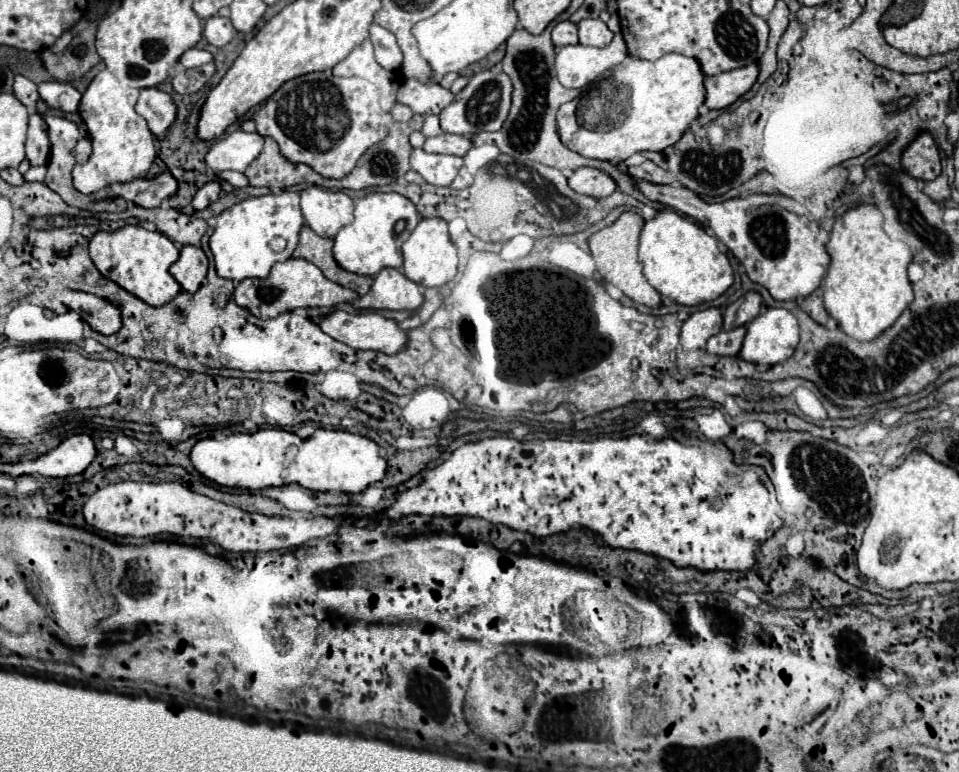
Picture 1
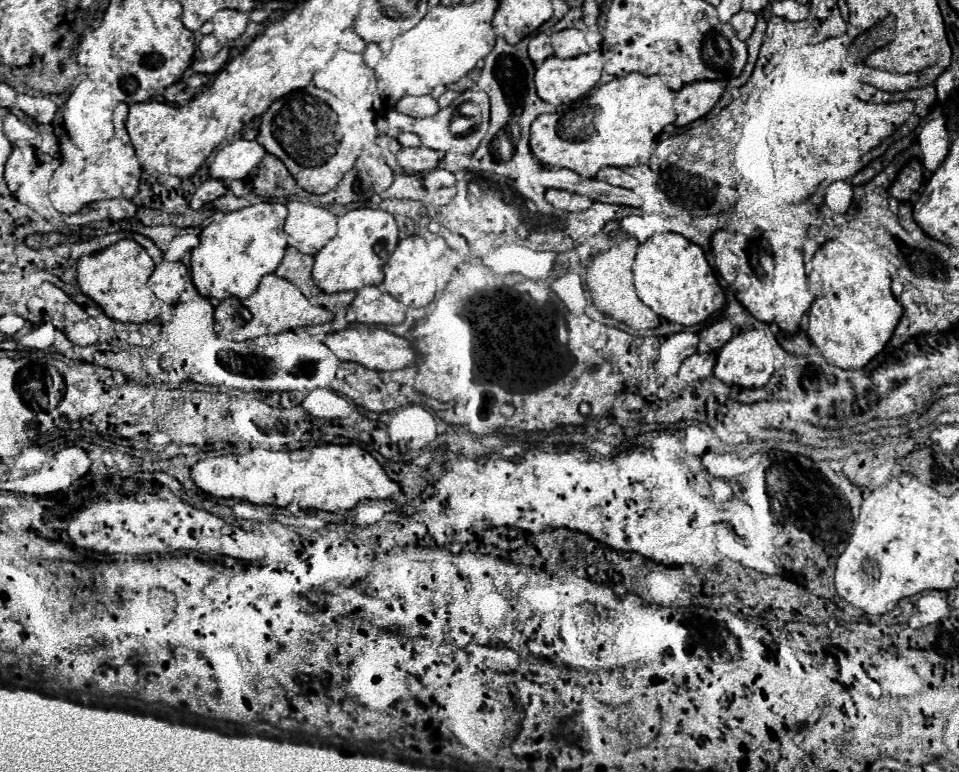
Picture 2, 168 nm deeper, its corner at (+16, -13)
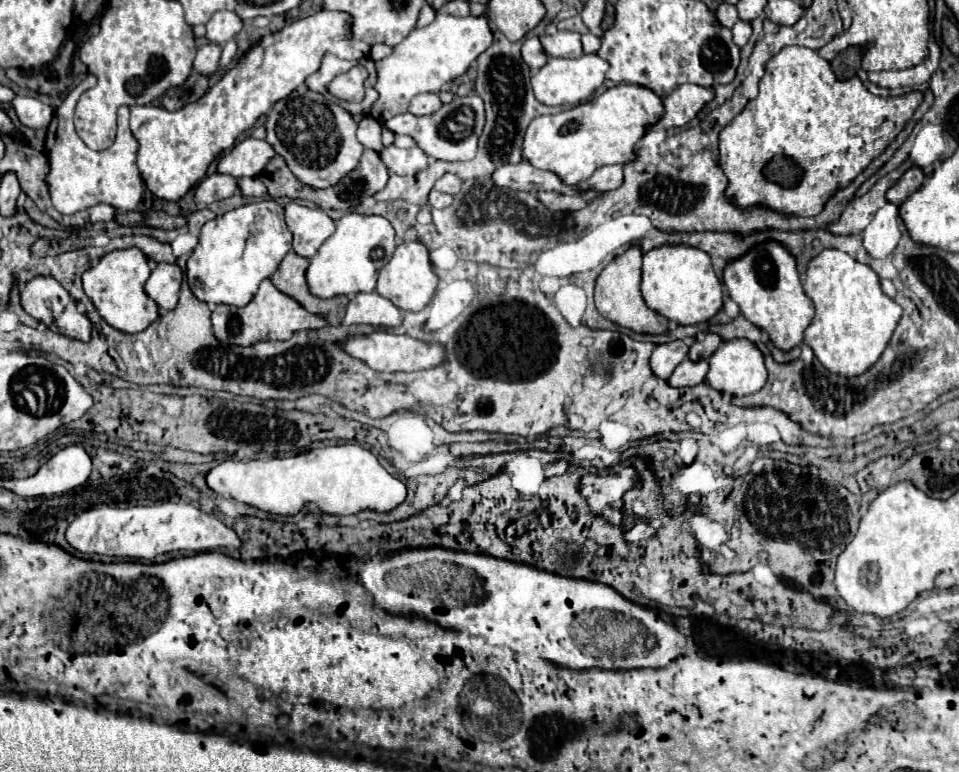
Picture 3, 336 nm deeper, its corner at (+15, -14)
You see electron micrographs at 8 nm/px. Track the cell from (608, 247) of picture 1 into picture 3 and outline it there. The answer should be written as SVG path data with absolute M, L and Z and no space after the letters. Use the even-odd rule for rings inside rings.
M633 246L623 256L617 256L597 278L595 286L595 306L605 320L611 320L623 328L629 328L639 334L667 334L669 320L651 308L647 308L641 296L641 248Z

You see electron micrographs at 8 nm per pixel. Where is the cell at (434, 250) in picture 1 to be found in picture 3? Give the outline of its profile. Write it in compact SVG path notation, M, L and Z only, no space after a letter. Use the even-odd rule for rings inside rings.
M403 242L393 252L391 260L379 270L375 290L383 298L391 300L397 308L409 310L409 312L419 312L431 302L431 298L435 294L435 288L437 288L437 274L433 272L427 248L421 242Z

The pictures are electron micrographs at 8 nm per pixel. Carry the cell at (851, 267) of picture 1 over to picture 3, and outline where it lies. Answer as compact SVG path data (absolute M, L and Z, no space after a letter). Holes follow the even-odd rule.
M823 250L819 256L815 256L809 262L803 290L813 300L813 306L815 306L815 318L811 326L805 330L805 344L813 350L815 358L829 372L835 372L839 376L851 378L851 376L861 376L863 372L867 372L881 358L901 318L901 306L881 292L879 276L871 270L871 266L853 260L849 254L841 250Z

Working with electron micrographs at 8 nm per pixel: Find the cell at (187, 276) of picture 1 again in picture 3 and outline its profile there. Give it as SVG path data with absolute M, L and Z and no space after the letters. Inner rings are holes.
M157 264L157 268L151 272L145 294L157 302L161 310L173 310L179 300L179 286L181 286L181 268L177 264Z

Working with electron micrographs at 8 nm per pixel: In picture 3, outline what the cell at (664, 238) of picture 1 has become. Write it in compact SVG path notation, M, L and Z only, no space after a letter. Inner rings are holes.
M663 246L643 254L643 300L675 324L701 324L713 318L723 306L723 286L713 272L711 258L691 246Z

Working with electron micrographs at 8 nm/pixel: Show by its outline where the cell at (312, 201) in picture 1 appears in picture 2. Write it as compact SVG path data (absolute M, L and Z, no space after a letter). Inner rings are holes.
M288 201L288 217L284 223L284 231L288 233L288 243L304 253L318 253L334 235L336 235L336 215L324 205L312 205L302 201Z

